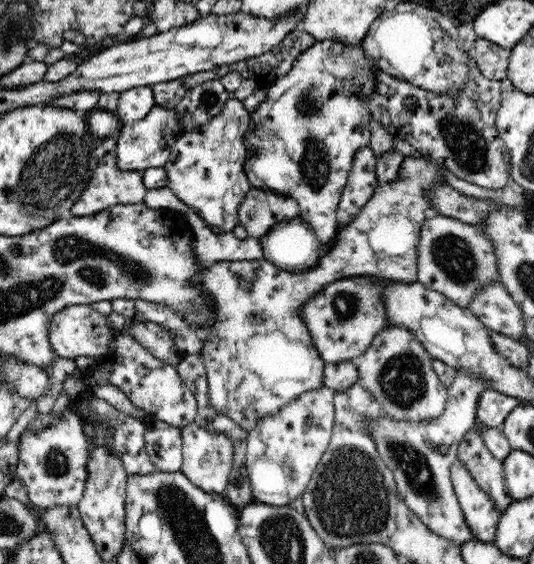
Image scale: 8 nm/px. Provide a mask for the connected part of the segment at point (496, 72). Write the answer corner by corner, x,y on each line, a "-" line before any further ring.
478,39
470,52
481,74
487,79
498,81
507,79
509,54
509,50
483,39

